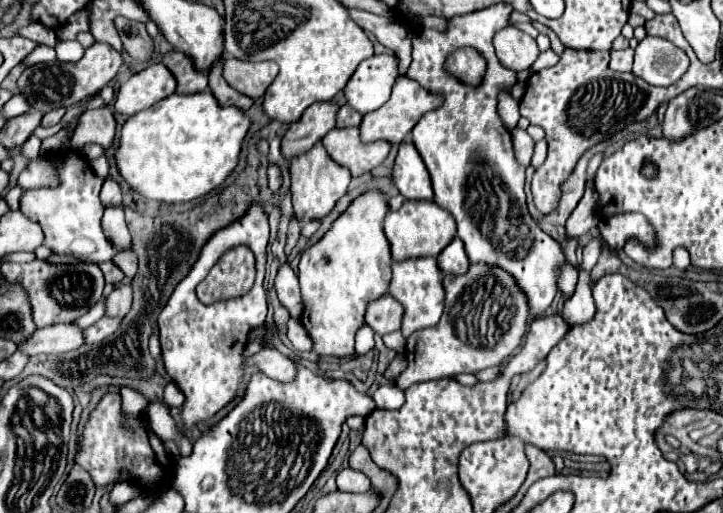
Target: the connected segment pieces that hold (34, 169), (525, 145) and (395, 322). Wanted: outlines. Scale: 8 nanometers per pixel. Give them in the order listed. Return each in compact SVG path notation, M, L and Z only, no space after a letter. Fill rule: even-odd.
M33 160L27 166L27 170L19 174L17 186L21 186L23 190L29 190L29 188L39 188L41 184L57 184L53 164L47 160Z
M519 128L511 130L511 136L513 136L513 146L515 146L515 158L523 168L527 168L531 164L531 158L533 158L535 142L527 136L525 130L519 130Z
M383 294L377 300L371 300L367 306L365 322L375 330L375 334L389 334L401 328L401 316L403 316L403 306L393 300L393 296Z

